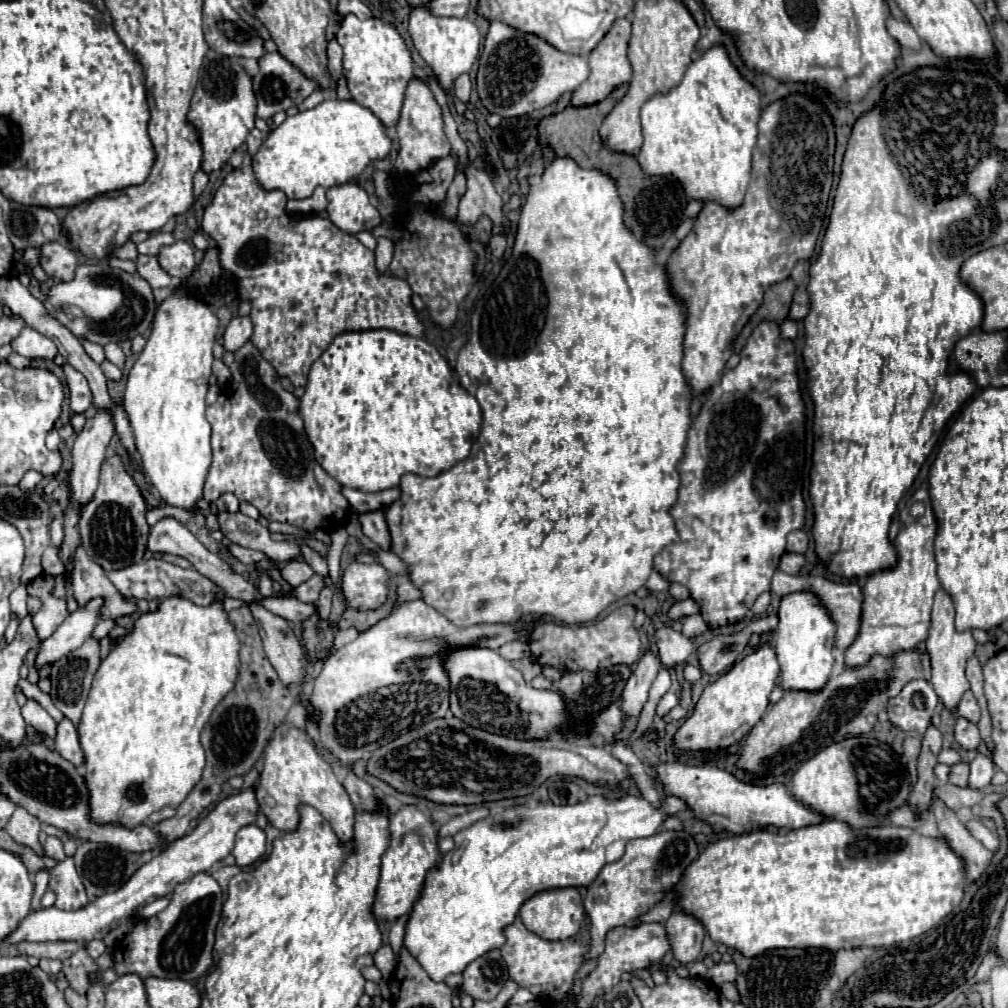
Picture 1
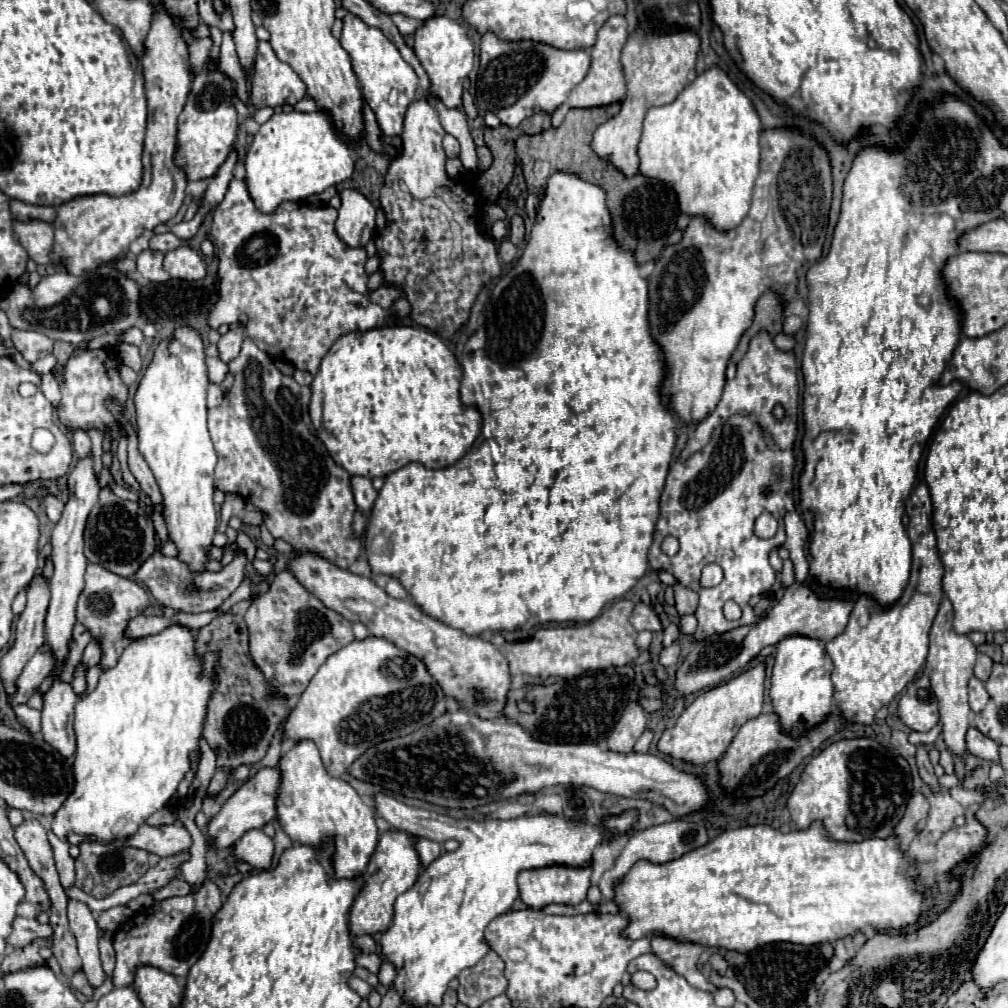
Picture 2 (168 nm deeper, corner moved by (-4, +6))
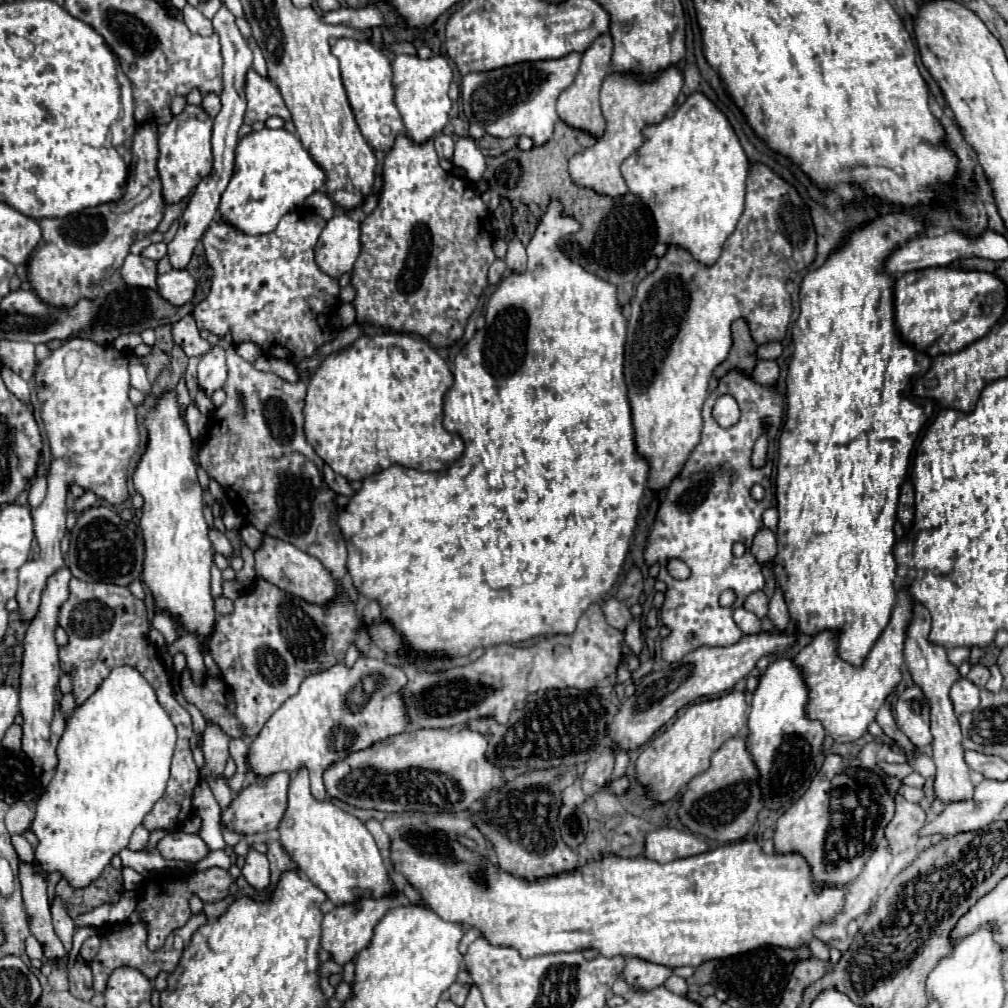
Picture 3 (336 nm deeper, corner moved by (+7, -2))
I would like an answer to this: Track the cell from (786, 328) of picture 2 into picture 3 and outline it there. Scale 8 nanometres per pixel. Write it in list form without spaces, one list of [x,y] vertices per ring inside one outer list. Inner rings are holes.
[[[767,342],[757,350],[757,356],[761,360],[775,360],[775,358],[781,356],[781,352],[783,352],[783,344],[781,342]]]

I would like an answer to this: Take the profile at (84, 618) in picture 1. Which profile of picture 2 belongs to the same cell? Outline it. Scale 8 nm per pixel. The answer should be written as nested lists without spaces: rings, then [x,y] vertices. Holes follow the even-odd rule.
[[[42,646],[32,658],[30,662],[24,666],[22,674],[18,676],[16,680],[16,692],[6,696],[8,704],[10,706],[16,706],[16,704],[26,704],[30,700],[30,696],[38,690],[38,686],[42,684],[42,680],[50,674],[54,666],[54,656],[50,652],[48,646]]]

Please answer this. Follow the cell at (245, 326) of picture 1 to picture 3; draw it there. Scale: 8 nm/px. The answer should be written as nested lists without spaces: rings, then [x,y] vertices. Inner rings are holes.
[[[213,346],[207,354],[201,356],[199,370],[197,370],[199,386],[211,394],[219,388],[223,388],[225,378],[227,378],[227,366],[225,366],[225,348],[223,346]]]

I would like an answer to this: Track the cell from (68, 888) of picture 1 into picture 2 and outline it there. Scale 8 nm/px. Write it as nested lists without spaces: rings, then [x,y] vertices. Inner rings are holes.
[[[68,900],[68,920],[70,920],[70,930],[76,936],[78,942],[78,952],[82,958],[82,970],[86,972],[90,984],[98,988],[104,982],[104,970],[98,954],[98,926],[88,910],[86,904],[78,900]]]

